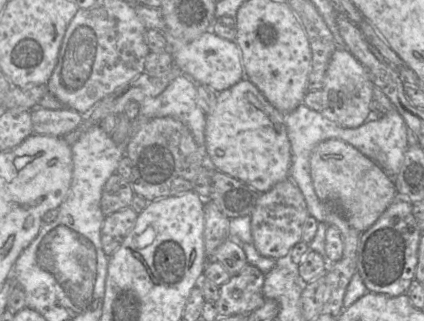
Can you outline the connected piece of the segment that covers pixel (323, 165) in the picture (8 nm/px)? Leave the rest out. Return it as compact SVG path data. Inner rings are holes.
M329 139L318 143L310 157L310 173L315 192L328 206L337 206L351 227L365 232L397 196L394 179L351 144Z

